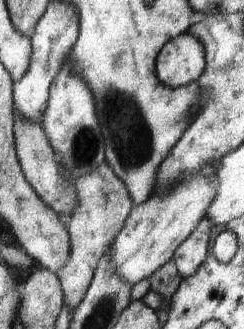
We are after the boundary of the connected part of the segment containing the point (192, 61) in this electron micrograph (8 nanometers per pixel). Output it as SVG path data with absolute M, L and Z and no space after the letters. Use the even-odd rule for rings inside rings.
M190 30L172 39L172 44L160 53L156 59L156 76L160 76L160 84L170 88L186 86L197 82L206 70L206 50Z

